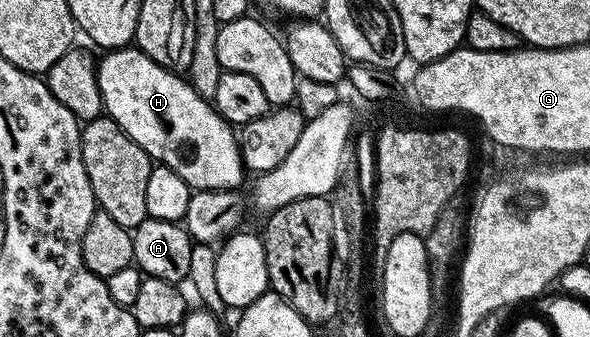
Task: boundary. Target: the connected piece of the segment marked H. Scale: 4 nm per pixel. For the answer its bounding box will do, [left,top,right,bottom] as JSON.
[97,46,244,191]

